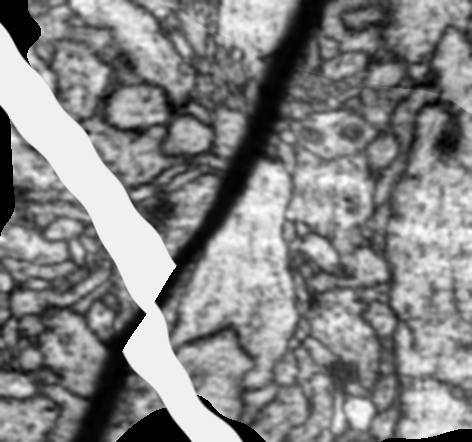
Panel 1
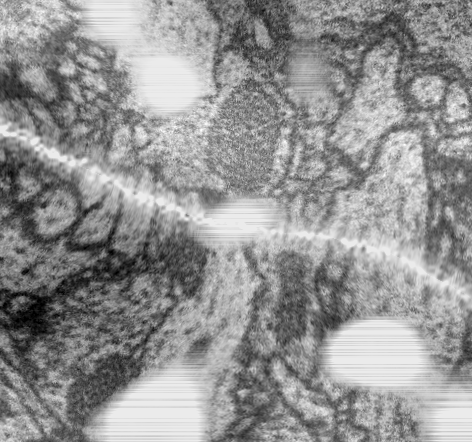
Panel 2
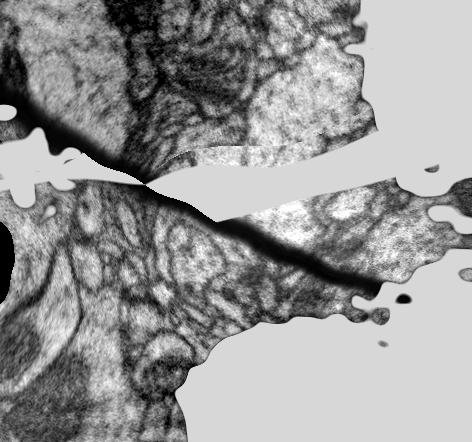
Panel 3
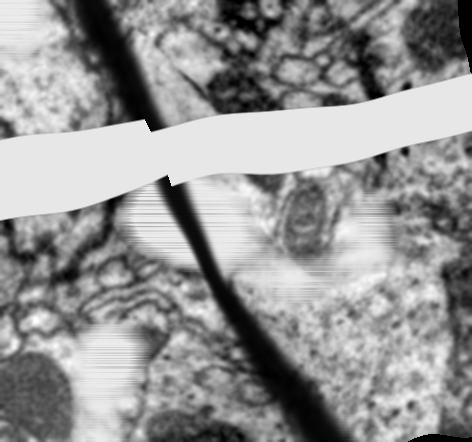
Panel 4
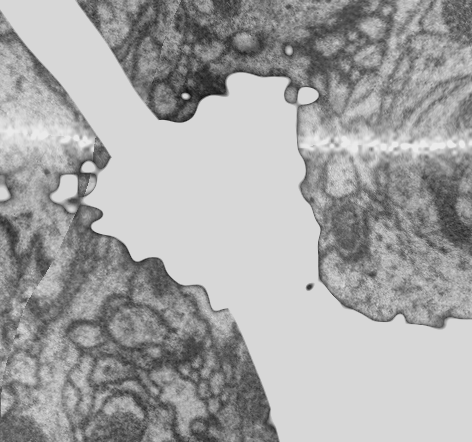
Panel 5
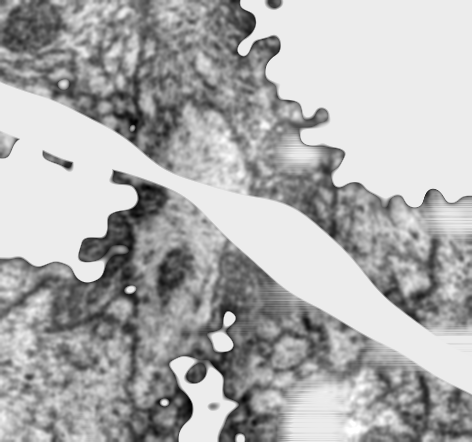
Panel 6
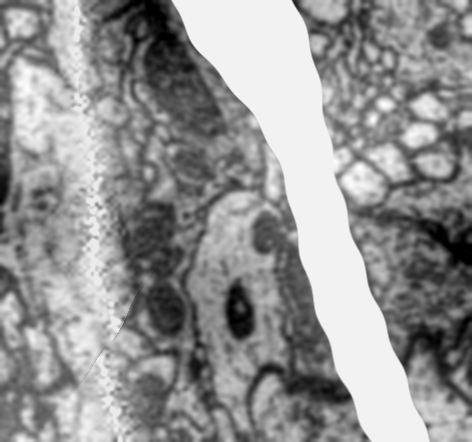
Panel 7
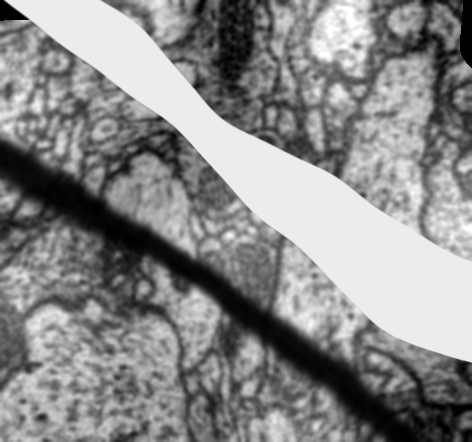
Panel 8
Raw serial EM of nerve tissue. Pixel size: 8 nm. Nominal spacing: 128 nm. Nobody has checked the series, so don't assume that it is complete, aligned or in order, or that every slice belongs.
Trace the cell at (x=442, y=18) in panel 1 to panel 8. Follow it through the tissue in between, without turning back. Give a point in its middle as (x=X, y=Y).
(x=340, y=38)

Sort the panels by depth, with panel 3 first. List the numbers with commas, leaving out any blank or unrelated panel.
3, 5, 4, 6, 8, 7, 2, 1

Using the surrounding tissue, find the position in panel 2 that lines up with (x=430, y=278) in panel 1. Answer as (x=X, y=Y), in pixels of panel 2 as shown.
(x=384, y=399)

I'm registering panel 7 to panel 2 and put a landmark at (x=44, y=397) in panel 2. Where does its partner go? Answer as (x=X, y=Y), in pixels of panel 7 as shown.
(x=442, y=353)

